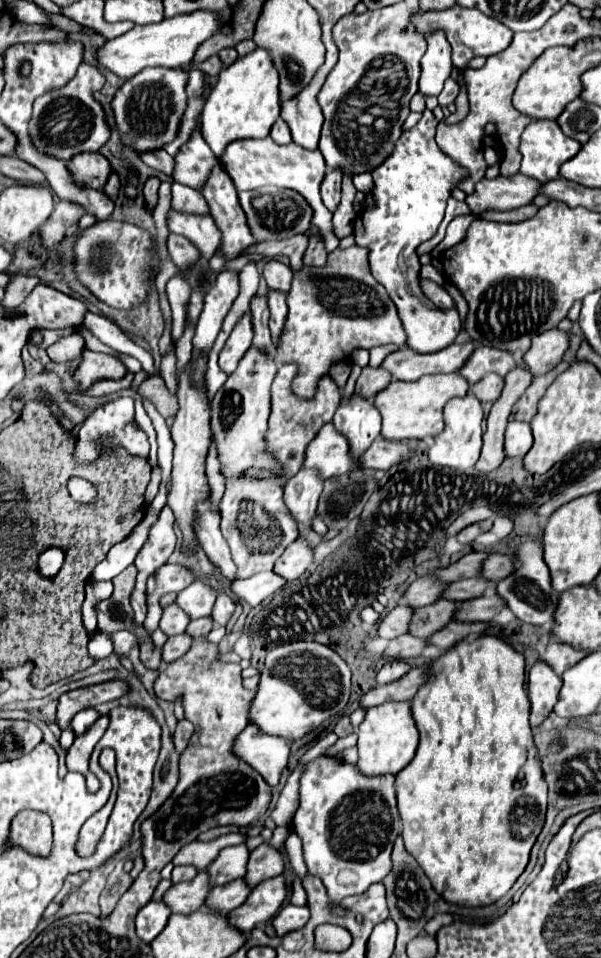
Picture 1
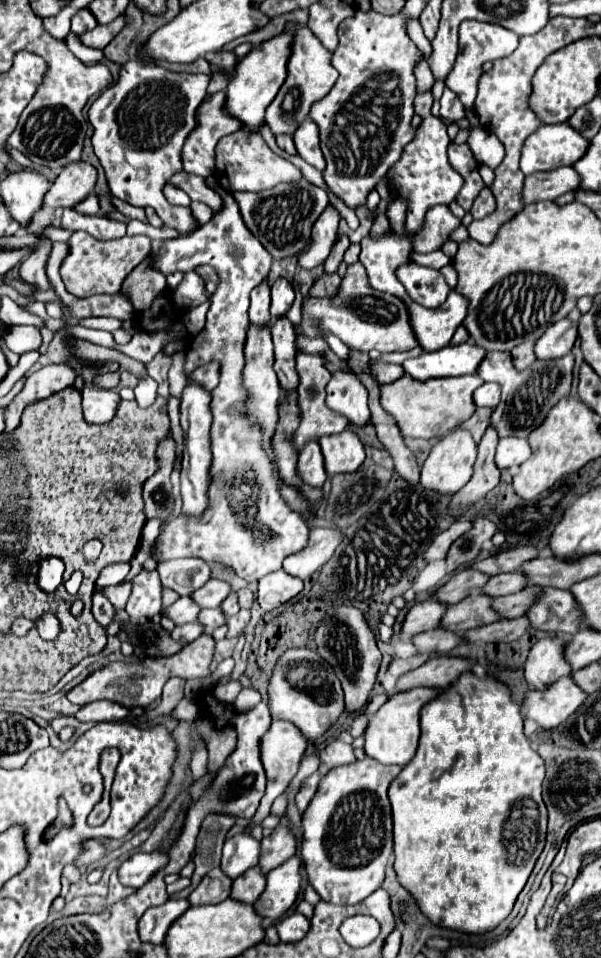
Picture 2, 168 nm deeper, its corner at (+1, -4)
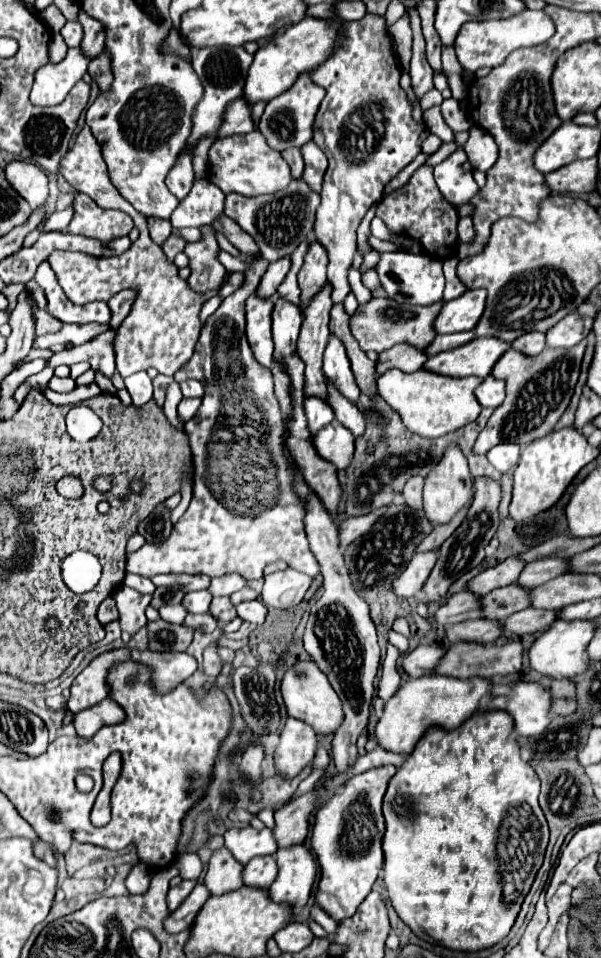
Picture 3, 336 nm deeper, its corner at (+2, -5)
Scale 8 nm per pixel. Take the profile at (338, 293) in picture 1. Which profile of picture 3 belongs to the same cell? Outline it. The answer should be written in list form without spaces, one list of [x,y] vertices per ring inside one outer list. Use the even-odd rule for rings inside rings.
[[[373,298],[371,302],[363,304],[357,308],[357,314],[351,316],[351,332],[355,336],[355,340],[359,342],[361,350],[369,352],[383,352],[395,344],[411,344],[411,346],[419,346],[419,348],[427,348],[437,332],[433,328],[435,318],[439,316],[441,308],[443,308],[443,300],[431,304],[431,306],[413,306],[413,304],[399,304],[395,300],[389,298]]]

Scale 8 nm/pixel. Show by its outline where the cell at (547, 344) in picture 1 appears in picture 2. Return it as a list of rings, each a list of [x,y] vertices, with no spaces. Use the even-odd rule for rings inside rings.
[[[568,319],[558,321],[556,325],[552,325],[552,329],[548,329],[548,333],[544,333],[544,337],[540,337],[540,341],[536,341],[534,345],[536,359],[548,361],[548,359],[564,357],[566,353],[570,353],[576,337],[578,337],[576,323]]]

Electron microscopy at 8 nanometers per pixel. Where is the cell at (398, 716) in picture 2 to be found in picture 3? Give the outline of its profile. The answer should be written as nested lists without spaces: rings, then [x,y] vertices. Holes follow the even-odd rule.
[[[441,674],[411,678],[399,686],[399,690],[391,696],[391,700],[385,704],[385,714],[377,722],[375,734],[379,740],[379,746],[397,752],[397,754],[411,754],[419,738],[433,726],[443,726],[445,730],[453,730],[461,726],[479,706],[481,698],[489,694],[491,680],[489,678],[451,678]]]

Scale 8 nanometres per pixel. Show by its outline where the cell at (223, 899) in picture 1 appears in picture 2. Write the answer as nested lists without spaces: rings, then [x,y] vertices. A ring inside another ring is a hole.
[[[252,867],[252,869],[248,869],[248,873],[244,873],[232,881],[230,899],[252,905],[264,891],[264,885],[266,885],[266,877],[260,873],[258,867]]]

